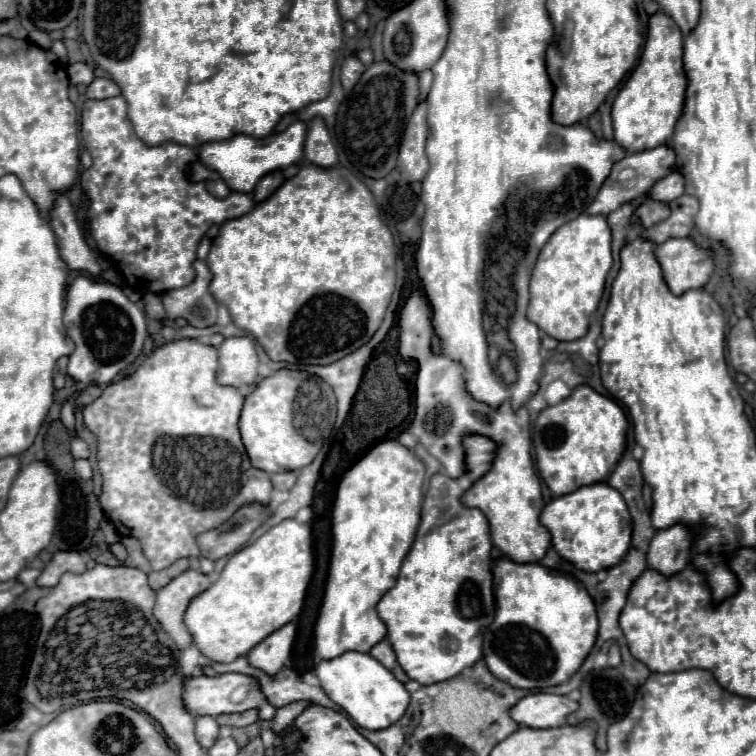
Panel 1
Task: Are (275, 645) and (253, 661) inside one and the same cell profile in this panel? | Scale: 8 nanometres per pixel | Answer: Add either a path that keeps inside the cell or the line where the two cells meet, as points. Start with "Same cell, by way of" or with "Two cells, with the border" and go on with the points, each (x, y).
Same cell, by way of (266, 658)

